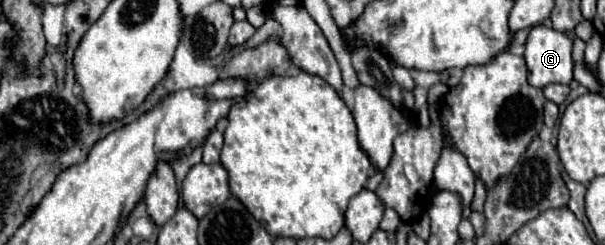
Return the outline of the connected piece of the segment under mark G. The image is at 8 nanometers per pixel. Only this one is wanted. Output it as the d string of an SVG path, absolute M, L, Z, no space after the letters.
M535 25L525 43L529 83L545 87L549 83L569 83L573 79L573 41L553 27Z

